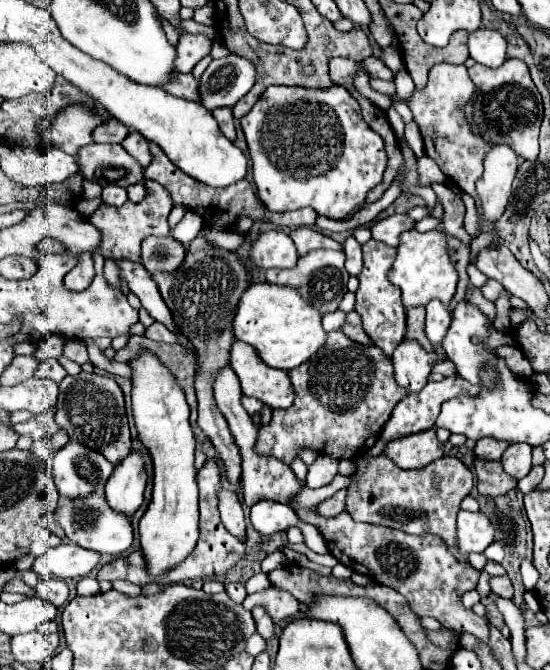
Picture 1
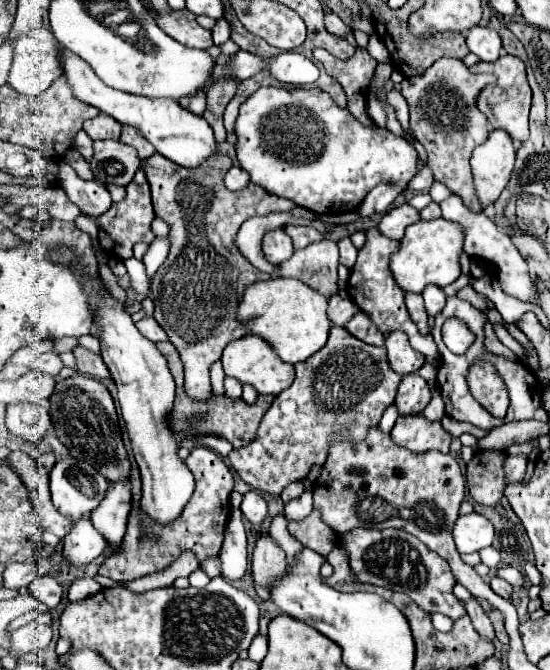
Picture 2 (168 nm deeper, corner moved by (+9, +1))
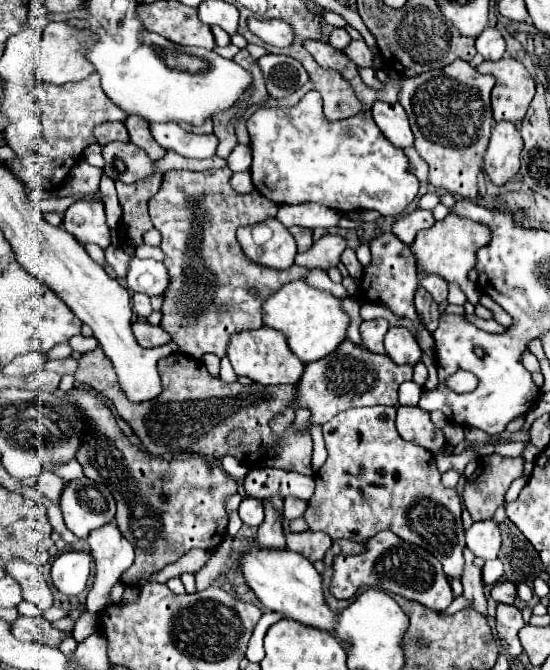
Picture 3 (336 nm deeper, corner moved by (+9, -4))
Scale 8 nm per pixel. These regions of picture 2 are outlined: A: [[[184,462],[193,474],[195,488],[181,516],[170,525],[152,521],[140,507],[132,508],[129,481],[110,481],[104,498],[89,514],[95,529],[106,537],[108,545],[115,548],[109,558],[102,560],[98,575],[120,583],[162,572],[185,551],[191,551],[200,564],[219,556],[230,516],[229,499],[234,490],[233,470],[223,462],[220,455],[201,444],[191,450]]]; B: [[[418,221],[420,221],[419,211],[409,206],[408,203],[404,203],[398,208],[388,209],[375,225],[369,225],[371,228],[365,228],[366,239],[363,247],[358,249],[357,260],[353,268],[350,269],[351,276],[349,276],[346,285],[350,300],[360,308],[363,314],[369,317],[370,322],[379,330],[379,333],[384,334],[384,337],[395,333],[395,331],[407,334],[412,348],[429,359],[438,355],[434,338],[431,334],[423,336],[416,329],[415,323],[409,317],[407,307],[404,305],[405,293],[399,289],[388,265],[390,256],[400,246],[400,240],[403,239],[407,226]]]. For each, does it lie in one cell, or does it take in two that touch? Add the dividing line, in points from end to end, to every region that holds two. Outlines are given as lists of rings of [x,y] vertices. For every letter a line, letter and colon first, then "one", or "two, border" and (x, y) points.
A: two, border (133, 508), (128, 514), (125, 533), (119, 547), (115, 549)
B: two, border (375, 225), (381, 233), (390, 239), (399, 241)

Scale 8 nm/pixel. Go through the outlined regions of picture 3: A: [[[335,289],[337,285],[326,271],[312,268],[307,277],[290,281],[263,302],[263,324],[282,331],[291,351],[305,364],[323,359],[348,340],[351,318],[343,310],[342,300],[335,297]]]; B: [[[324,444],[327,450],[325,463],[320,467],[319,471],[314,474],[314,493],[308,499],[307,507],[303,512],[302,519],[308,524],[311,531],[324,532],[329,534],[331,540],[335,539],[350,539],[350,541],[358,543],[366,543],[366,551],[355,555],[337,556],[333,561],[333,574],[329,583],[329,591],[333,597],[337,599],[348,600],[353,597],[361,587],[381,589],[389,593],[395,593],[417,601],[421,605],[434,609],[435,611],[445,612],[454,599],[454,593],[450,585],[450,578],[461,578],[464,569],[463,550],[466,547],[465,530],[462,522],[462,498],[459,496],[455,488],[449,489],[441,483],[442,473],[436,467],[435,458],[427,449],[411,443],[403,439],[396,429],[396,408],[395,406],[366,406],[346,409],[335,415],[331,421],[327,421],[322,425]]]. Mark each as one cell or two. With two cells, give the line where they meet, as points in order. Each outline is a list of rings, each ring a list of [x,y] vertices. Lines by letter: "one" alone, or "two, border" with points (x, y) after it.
A: two, border (303, 280), (306, 280), (312, 286), (328, 290), (334, 295)
B: two, border (365, 542), (381, 530), (391, 530), (404, 540), (428, 550), (449, 578)

